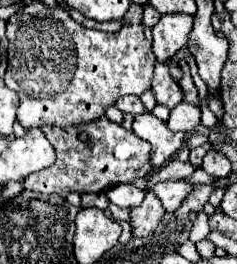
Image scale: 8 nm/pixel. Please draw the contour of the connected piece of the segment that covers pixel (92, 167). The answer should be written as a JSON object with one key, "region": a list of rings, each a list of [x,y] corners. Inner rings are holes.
{"region":[[[105,116],[87,124],[79,126],[41,126],[45,138],[55,148],[55,164],[25,178],[25,190],[45,192],[45,194],[59,194],[65,198],[71,192],[85,194],[85,192],[105,192],[115,184],[129,184],[137,178],[151,176],[149,170],[149,142],[137,138],[133,132],[127,132],[115,122],[109,122]],[[77,130],[87,130],[91,138],[91,146],[77,138]]]}

